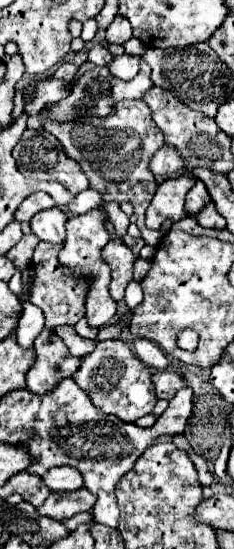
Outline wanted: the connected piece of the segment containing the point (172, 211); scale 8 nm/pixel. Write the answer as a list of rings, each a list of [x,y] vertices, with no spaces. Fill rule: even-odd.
[[[183,172],[177,178],[167,178],[163,184],[157,186],[157,192],[147,208],[147,228],[155,228],[159,230],[161,222],[171,218],[171,220],[181,220],[187,212],[183,208],[185,204],[185,194],[191,190],[191,186],[195,184],[195,176]]]

